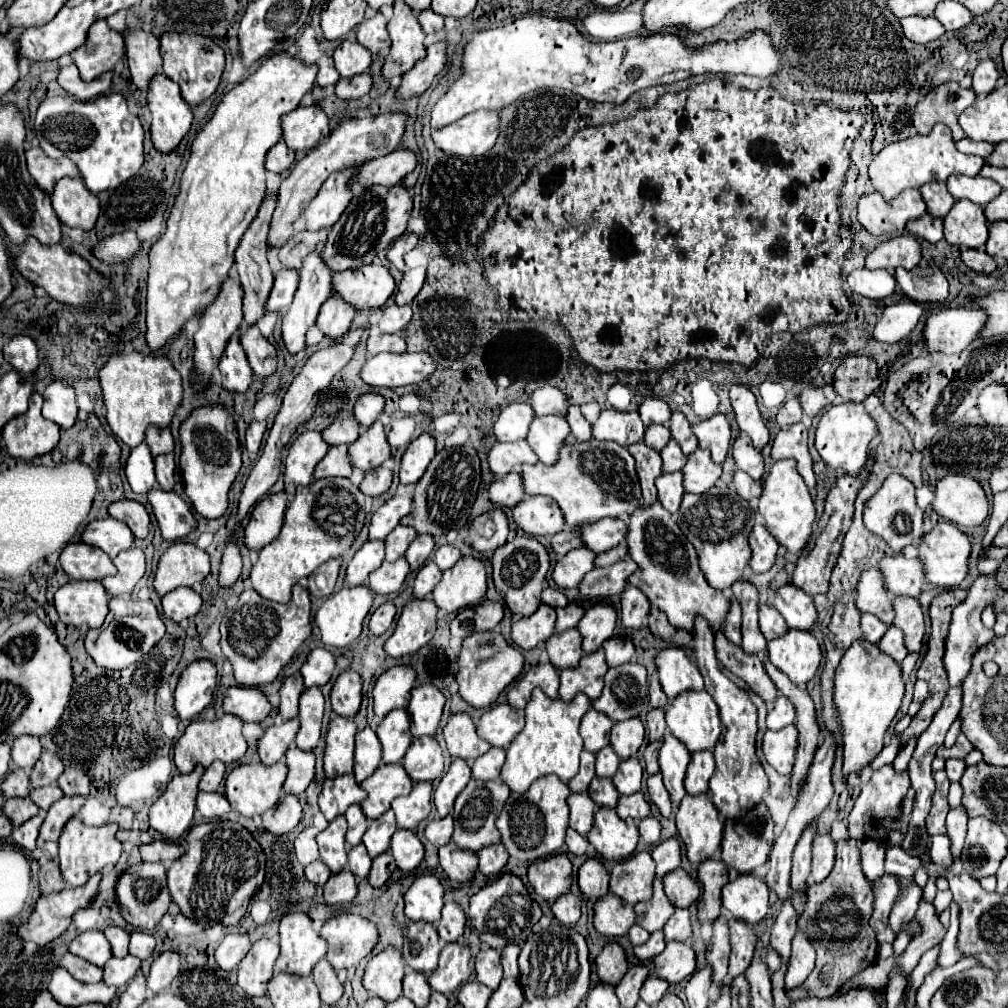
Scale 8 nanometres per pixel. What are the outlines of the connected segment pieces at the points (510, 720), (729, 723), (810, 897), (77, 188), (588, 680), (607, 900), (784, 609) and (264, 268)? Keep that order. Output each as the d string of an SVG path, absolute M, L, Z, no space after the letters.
M508 703L494 705L492 709L488 709L476 725L478 735L484 741L502 749L508 749L512 739L522 729L524 729L524 711L512 709Z
M696 617L696 627L692 627L692 649L696 655L696 665L706 681L706 691L714 697L720 707L722 719L722 737L716 743L714 759L716 769L710 777L708 789L712 801L722 817L742 817L750 807L762 801L762 795L768 791L768 777L756 757L756 705L750 701L748 693L738 689L718 667L714 653L714 633L704 617Z
M854 839L838 841L836 843L836 863L834 863L832 873L820 885L808 887L806 905L804 905L802 915L798 917L798 931L808 935L808 939L812 941L812 947L816 951L816 967L800 987L796 987L792 993L788 993L790 999L794 999L794 997L830 997L836 993L836 989L840 989L840 985L844 985L844 981L850 981L864 967L874 965L876 955L878 955L878 941L876 941L874 929L870 927L872 901L874 901L872 887L860 869L858 843Z
M64 177L52 193L52 207L66 227L80 227L90 231L100 213L100 201L90 193L80 177Z
M604 651L584 655L578 667L564 669L560 673L560 699L572 701L576 693L584 693L590 701L598 699L604 687L604 675L608 671Z
M608 893L604 899L598 899L594 905L594 927L604 937L626 935L634 923L634 907L624 903L614 893Z
M790 583L782 585L774 593L774 607L792 629L810 629L816 623L816 607L812 597Z
M268 193L264 197L264 203L256 215L256 219L252 221L252 225L248 227L248 231L242 235L242 241L234 253L236 257L236 269L238 269L238 275L240 275L240 281L242 281L242 287L244 287L244 321L248 325L254 325L264 313L264 305L266 305L266 299L268 299L268 293L272 289L272 283L274 283L274 277L272 277L272 269L268 265L268 259L266 259L266 235L268 235L268 227L270 227L270 221L272 221L272 213L274 213L274 207L276 207L276 199L278 195L276 193Z

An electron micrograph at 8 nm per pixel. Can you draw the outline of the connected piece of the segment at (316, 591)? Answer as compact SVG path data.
M330 559L324 565L320 565L310 577L308 577L308 591L316 599L324 599L334 591L334 583L338 579L340 571L340 559Z

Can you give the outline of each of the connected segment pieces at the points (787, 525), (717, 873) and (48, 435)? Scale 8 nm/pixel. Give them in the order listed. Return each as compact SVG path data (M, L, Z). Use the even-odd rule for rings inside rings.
M784 459L784 461L774 463L774 467L770 469L762 485L762 495L758 499L758 513L764 517L764 525L772 533L772 537L780 545L784 545L790 553L800 553L806 547L812 535L816 509L808 493L808 487L804 485L802 477L796 473L796 461Z
M720 859L704 861L698 867L698 879L702 883L702 897L698 899L698 919L714 921L722 907L722 887L728 883L728 867Z
M34 393L28 411L4 425L2 439L12 457L30 461L38 455L50 453L58 445L60 427L42 417L42 401L42 395Z

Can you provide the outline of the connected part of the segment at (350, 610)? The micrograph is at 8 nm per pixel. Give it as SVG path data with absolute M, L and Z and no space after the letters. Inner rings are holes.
M344 587L324 599L314 615L322 643L328 647L346 647L362 631L362 621L372 607L372 591L362 587Z

